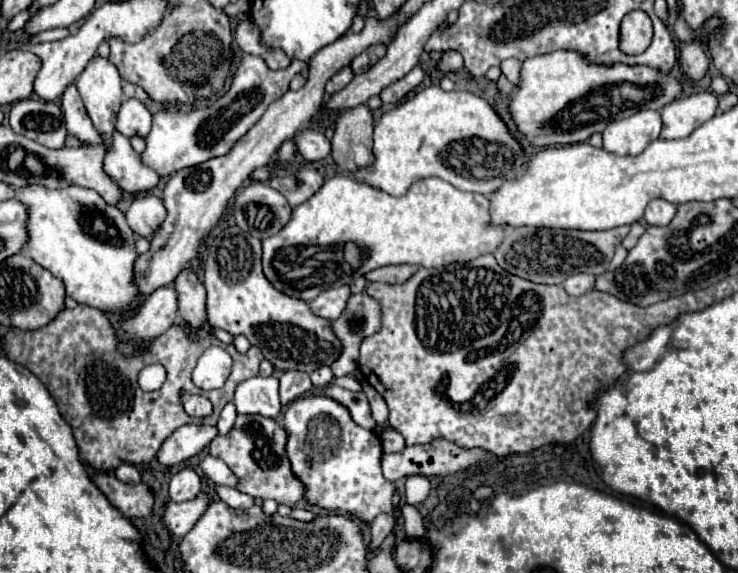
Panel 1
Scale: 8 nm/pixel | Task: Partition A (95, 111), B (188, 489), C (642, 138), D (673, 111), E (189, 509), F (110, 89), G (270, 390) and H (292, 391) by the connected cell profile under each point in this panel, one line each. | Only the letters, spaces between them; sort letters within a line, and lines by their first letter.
A F
B
C
D
E
G
H

